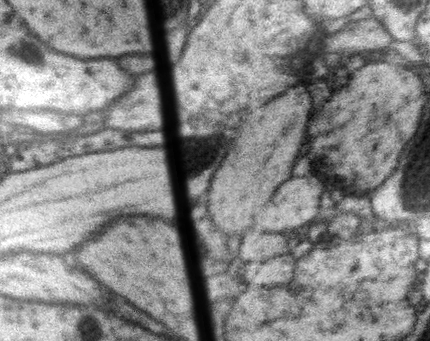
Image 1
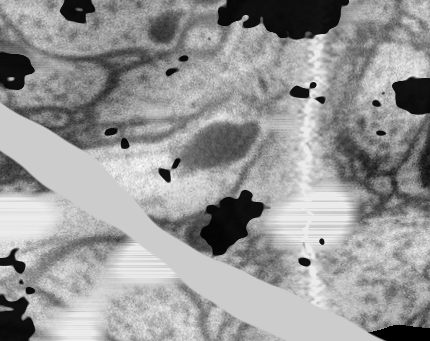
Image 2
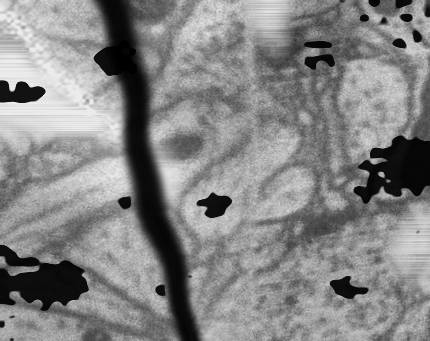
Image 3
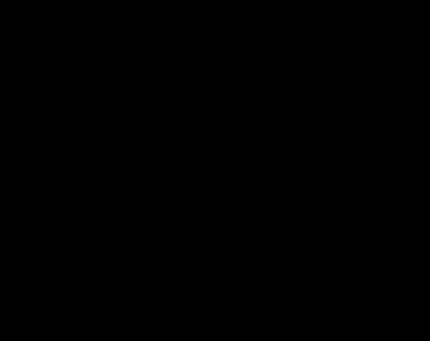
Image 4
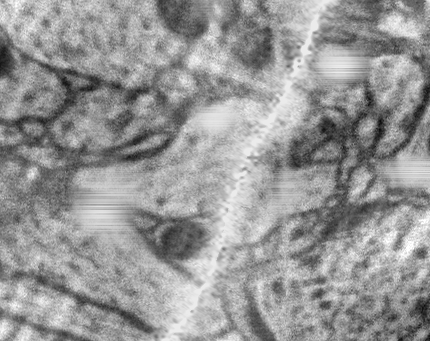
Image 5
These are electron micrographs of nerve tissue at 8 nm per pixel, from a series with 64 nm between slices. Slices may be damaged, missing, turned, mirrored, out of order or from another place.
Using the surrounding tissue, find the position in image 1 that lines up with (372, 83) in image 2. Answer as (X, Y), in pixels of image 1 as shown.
(354, 102)

